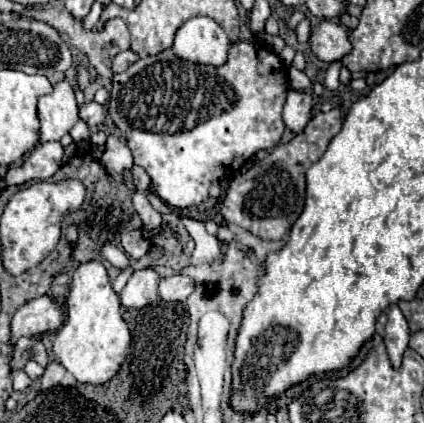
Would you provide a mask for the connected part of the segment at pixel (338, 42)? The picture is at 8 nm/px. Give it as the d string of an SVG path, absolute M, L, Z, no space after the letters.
M322 20L312 32L310 32L310 48L322 62L336 62L342 60L350 52L350 40L348 32L342 24Z

